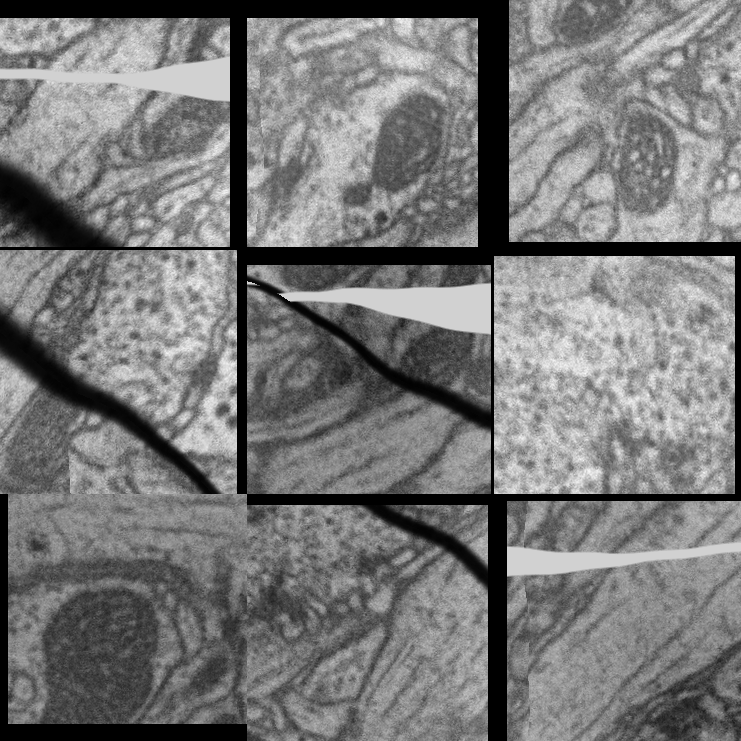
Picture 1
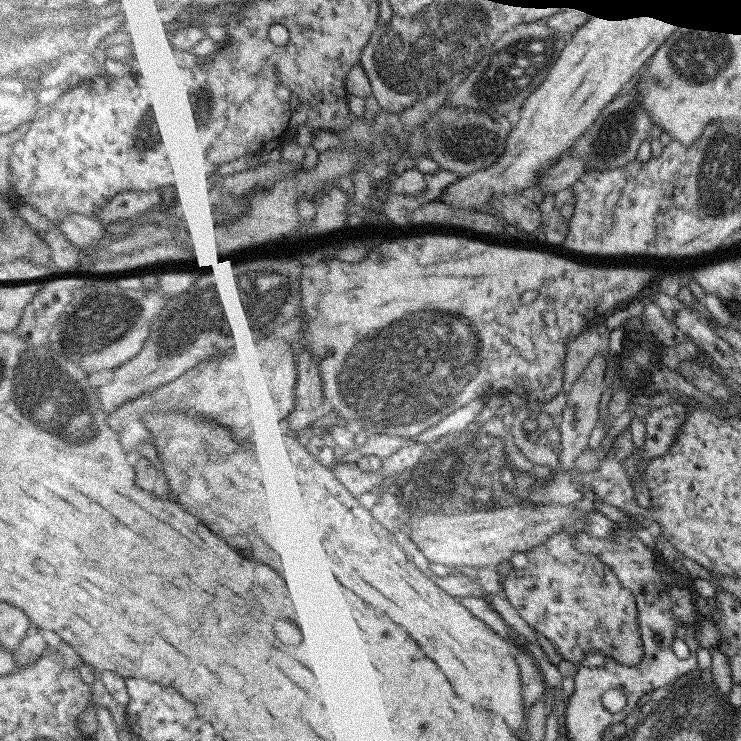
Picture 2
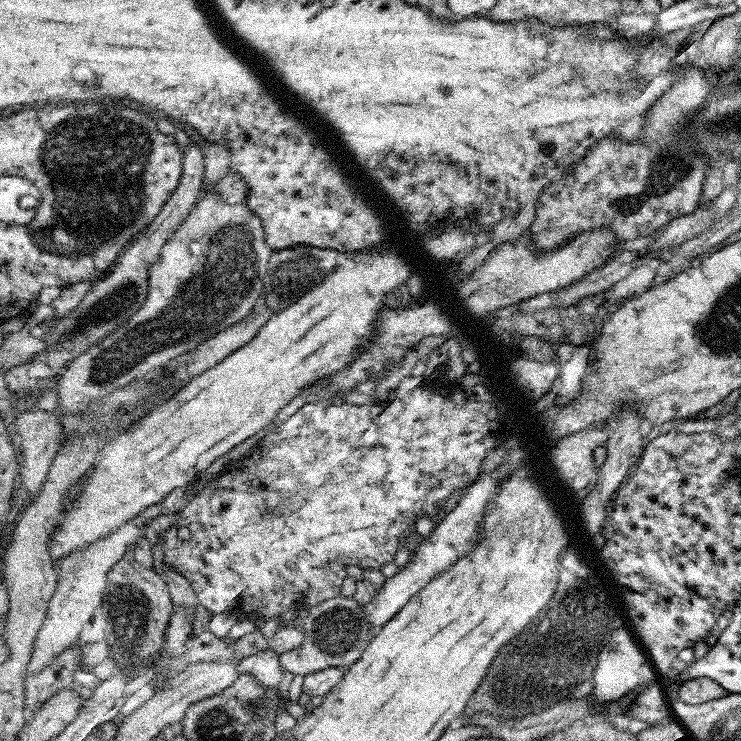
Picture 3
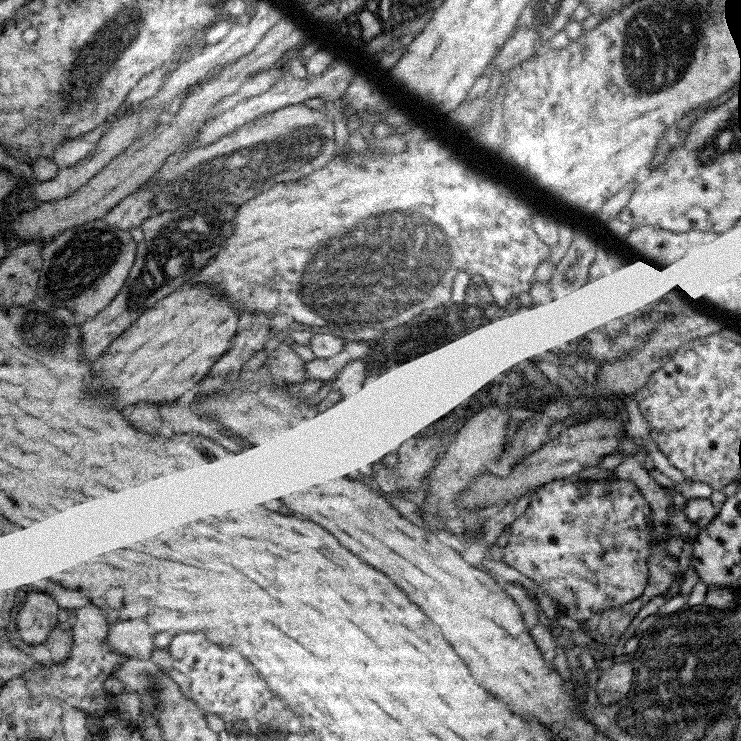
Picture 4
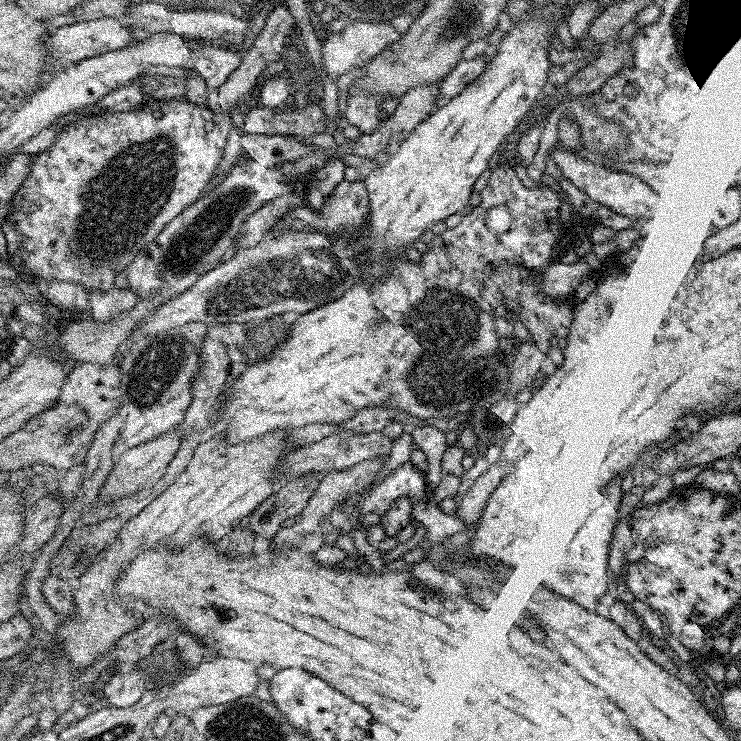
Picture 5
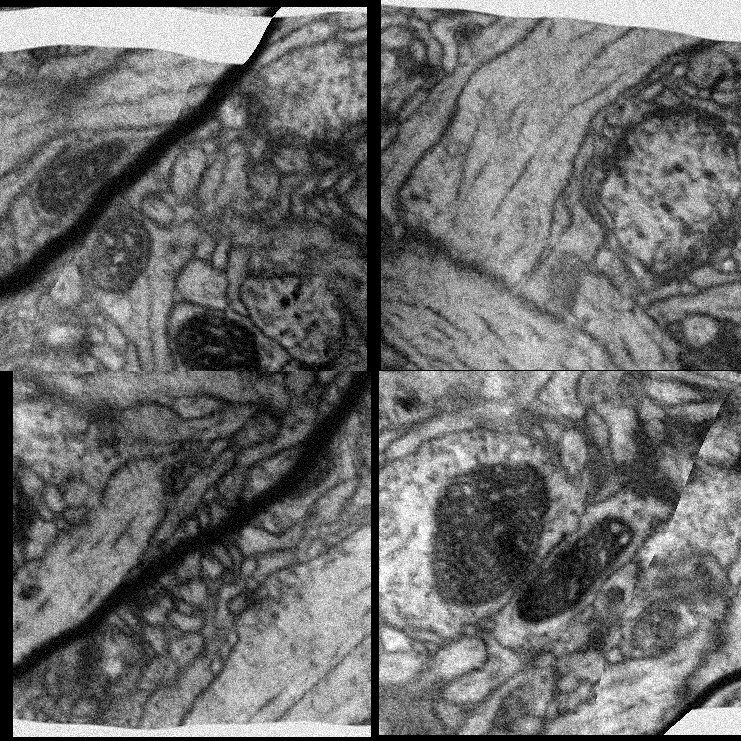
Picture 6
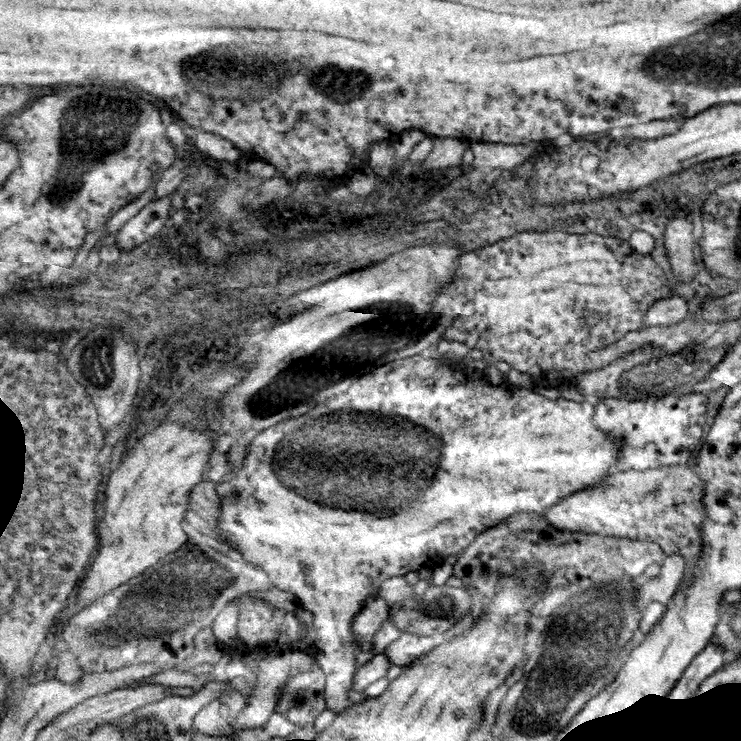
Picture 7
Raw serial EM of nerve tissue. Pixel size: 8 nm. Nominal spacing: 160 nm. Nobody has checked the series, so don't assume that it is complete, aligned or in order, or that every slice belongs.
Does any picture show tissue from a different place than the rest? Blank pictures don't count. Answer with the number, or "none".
none

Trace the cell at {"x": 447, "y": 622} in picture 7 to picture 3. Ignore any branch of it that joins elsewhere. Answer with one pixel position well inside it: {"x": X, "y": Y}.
{"x": 338, "y": 634}

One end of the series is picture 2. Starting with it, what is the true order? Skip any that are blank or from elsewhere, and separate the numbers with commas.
2, 4, 5, 6, 1, 3, 7

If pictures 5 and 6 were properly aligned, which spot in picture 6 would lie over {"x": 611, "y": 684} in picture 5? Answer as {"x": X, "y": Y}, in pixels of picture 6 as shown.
{"x": 560, "y": 290}

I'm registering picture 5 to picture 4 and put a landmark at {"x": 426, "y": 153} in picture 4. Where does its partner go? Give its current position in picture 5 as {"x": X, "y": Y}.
{"x": 460, "y": 222}

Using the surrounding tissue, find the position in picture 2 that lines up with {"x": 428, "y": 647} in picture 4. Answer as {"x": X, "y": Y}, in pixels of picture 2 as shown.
{"x": 435, "y": 689}

